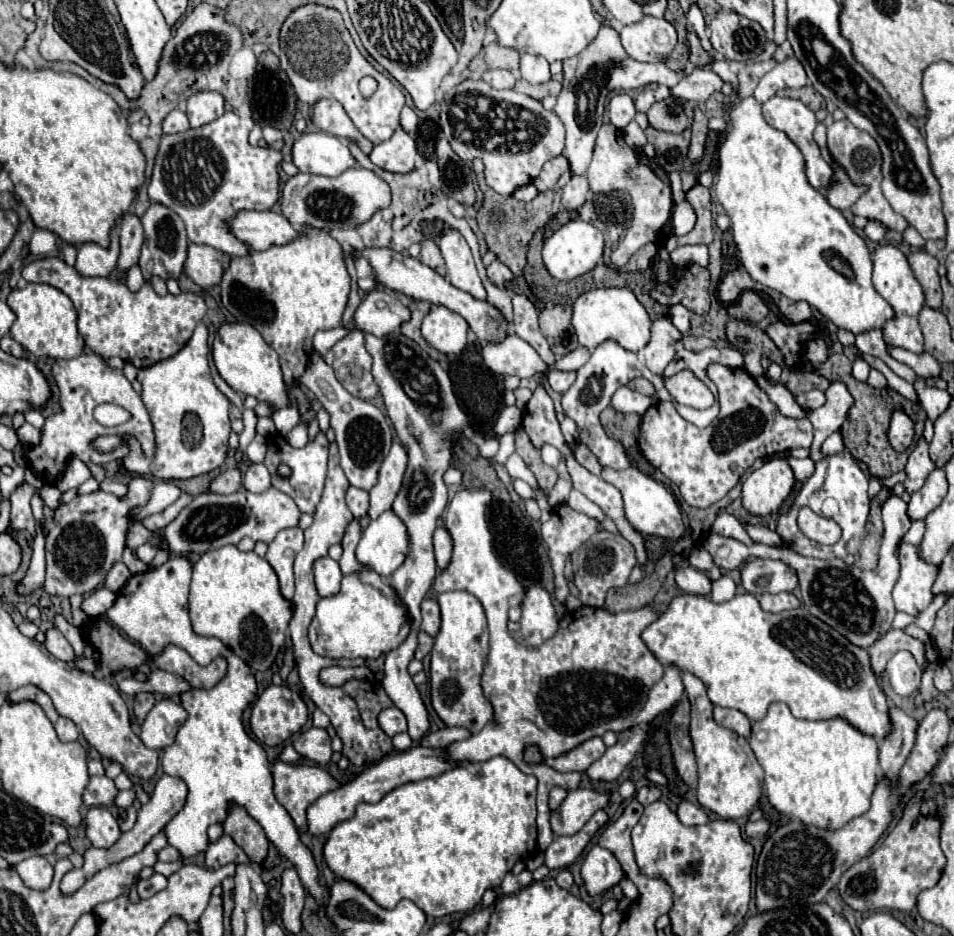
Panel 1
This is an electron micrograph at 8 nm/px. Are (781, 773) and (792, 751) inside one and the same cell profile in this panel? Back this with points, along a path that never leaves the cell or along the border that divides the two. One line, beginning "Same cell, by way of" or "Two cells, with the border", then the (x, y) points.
Same cell, by way of (784, 760)

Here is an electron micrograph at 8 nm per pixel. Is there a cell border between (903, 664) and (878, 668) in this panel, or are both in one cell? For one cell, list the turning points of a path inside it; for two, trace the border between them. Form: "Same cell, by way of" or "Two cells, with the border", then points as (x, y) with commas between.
Two cells, with the border (885, 676), (886, 665), (889, 663), (889, 660), (901, 650), (906, 650), (915, 657), (922, 672)

